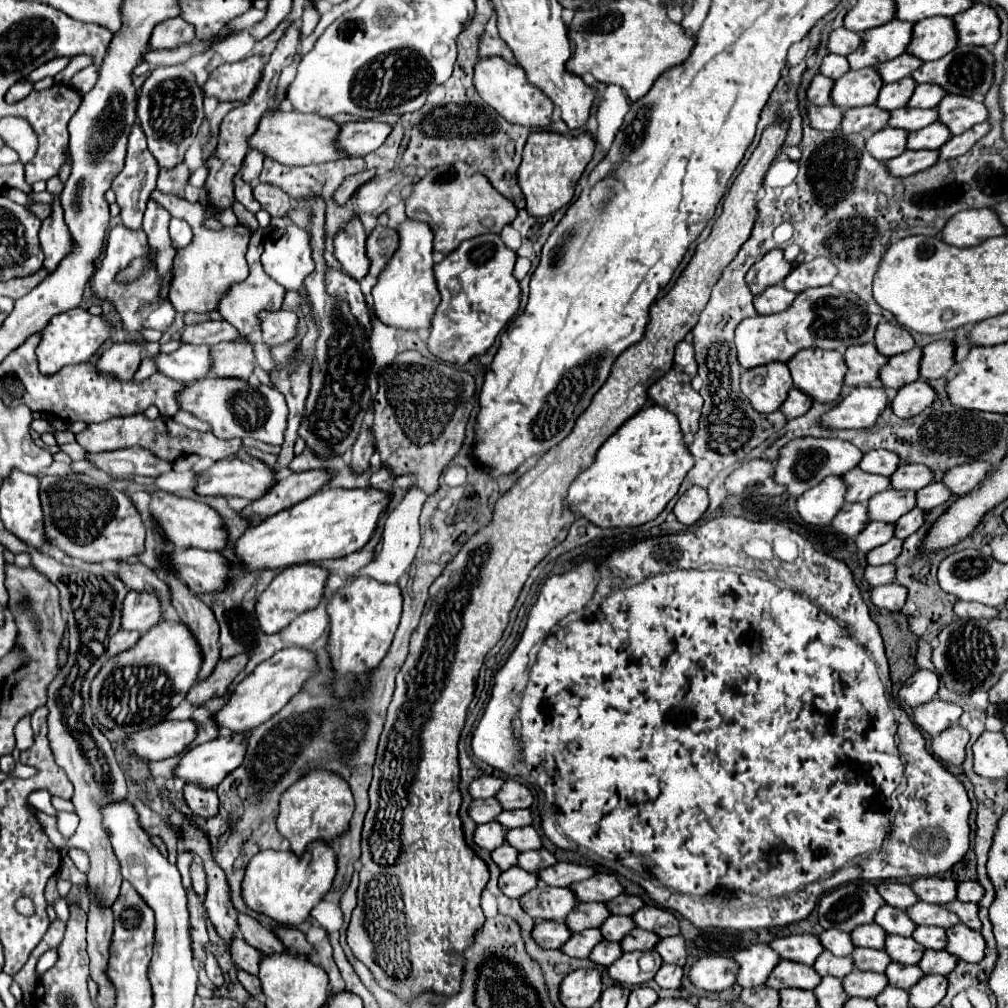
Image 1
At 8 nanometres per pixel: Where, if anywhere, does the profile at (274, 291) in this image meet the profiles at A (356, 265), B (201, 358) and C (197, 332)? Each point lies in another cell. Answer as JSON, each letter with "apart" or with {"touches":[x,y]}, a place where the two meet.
{"A":"apart","B":"apart","C":{"touches":[235,328]}}

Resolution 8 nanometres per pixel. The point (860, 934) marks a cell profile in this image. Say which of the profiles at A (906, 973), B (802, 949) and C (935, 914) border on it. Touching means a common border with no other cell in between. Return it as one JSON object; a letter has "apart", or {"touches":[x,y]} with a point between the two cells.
{"A":"apart","B":"apart","C":"apart"}

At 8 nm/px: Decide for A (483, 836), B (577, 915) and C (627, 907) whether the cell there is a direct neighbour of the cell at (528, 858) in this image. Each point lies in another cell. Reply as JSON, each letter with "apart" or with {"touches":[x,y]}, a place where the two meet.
{"A":"apart","B":"apart","C":"apart"}

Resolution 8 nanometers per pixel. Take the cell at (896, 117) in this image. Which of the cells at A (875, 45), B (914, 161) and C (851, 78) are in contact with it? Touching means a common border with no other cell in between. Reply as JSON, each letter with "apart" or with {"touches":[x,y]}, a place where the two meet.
{"A":"apart","B":"apart","C":"apart"}

